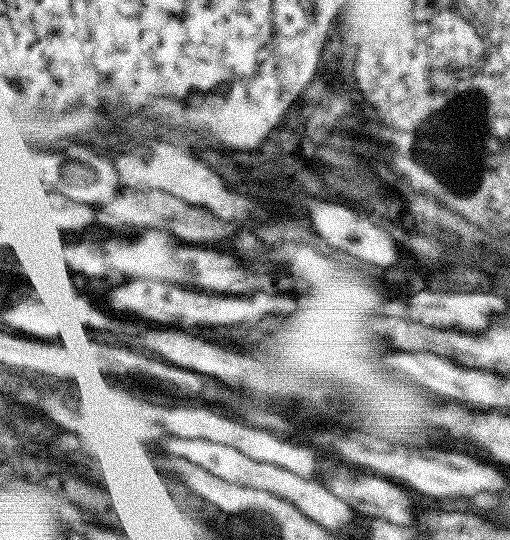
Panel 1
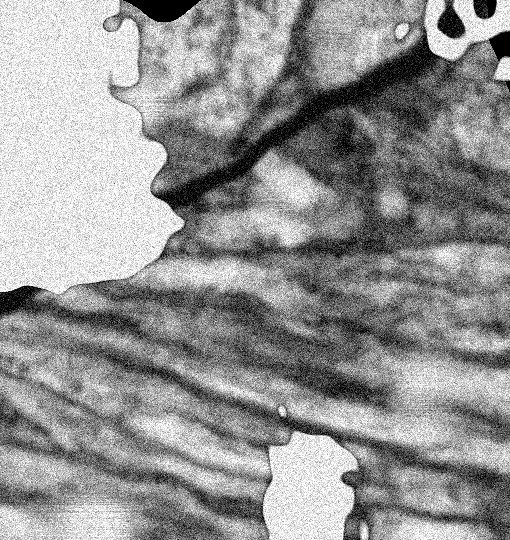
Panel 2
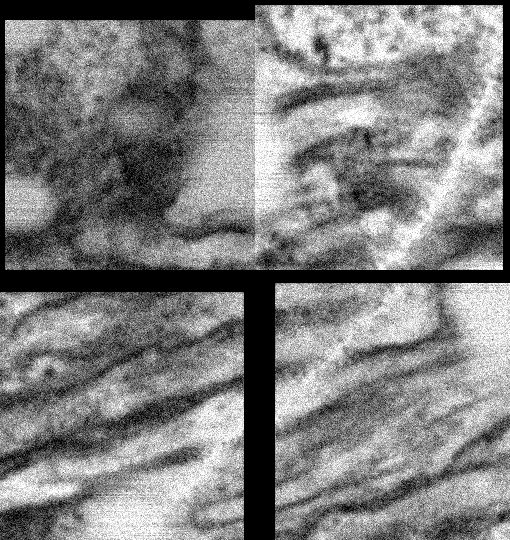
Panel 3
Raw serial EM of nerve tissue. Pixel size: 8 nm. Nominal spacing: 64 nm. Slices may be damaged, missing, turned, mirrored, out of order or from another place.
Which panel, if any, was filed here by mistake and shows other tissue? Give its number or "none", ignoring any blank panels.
none

